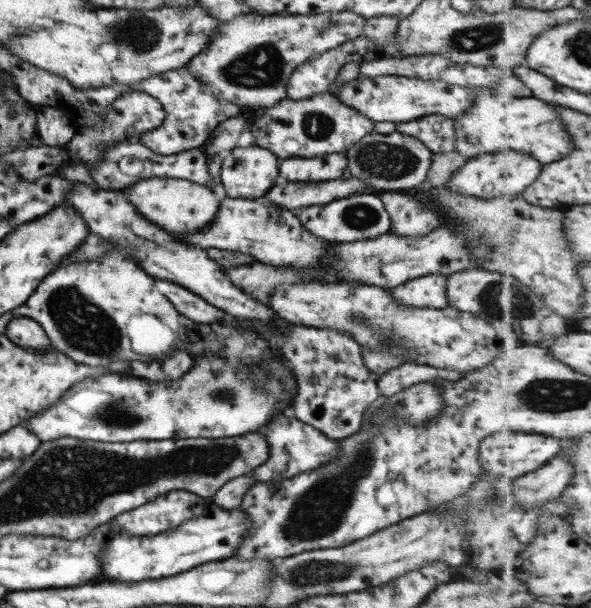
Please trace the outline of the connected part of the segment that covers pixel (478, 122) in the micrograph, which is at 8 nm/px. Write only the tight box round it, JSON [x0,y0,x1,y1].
[453,87,574,162]

